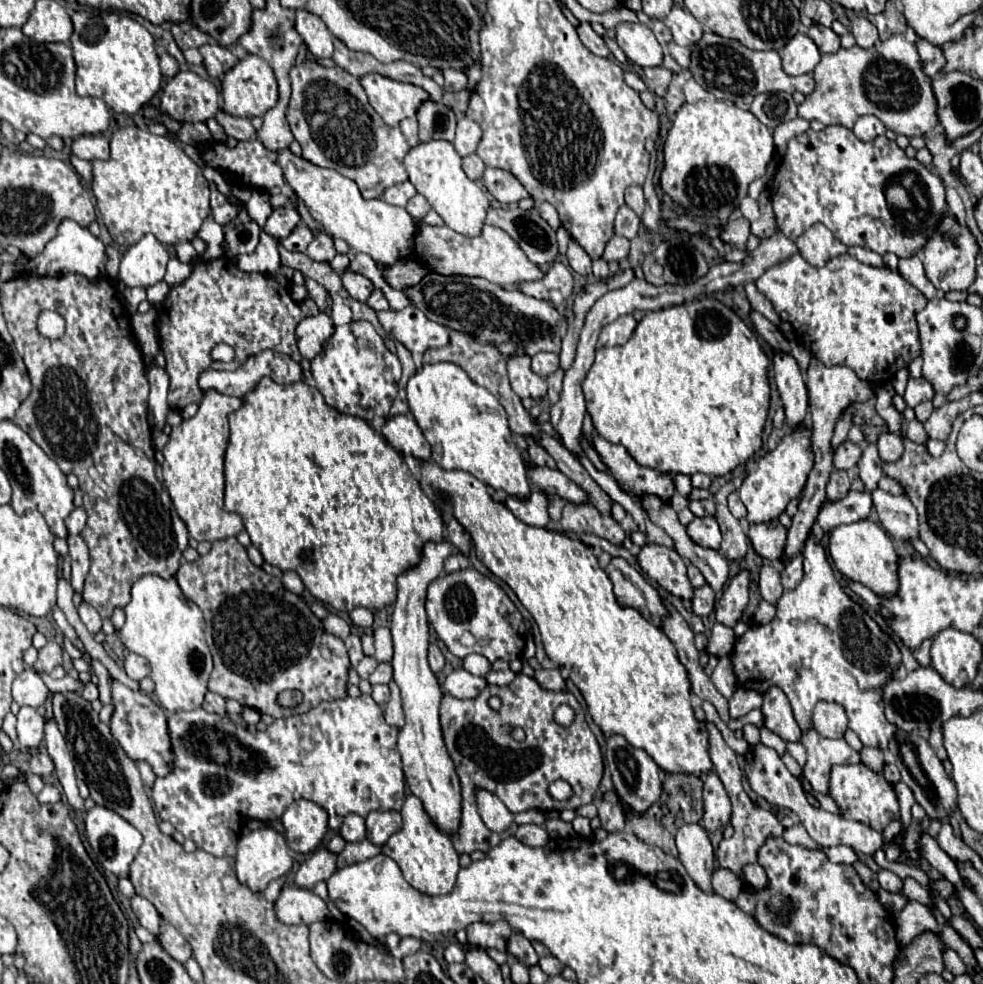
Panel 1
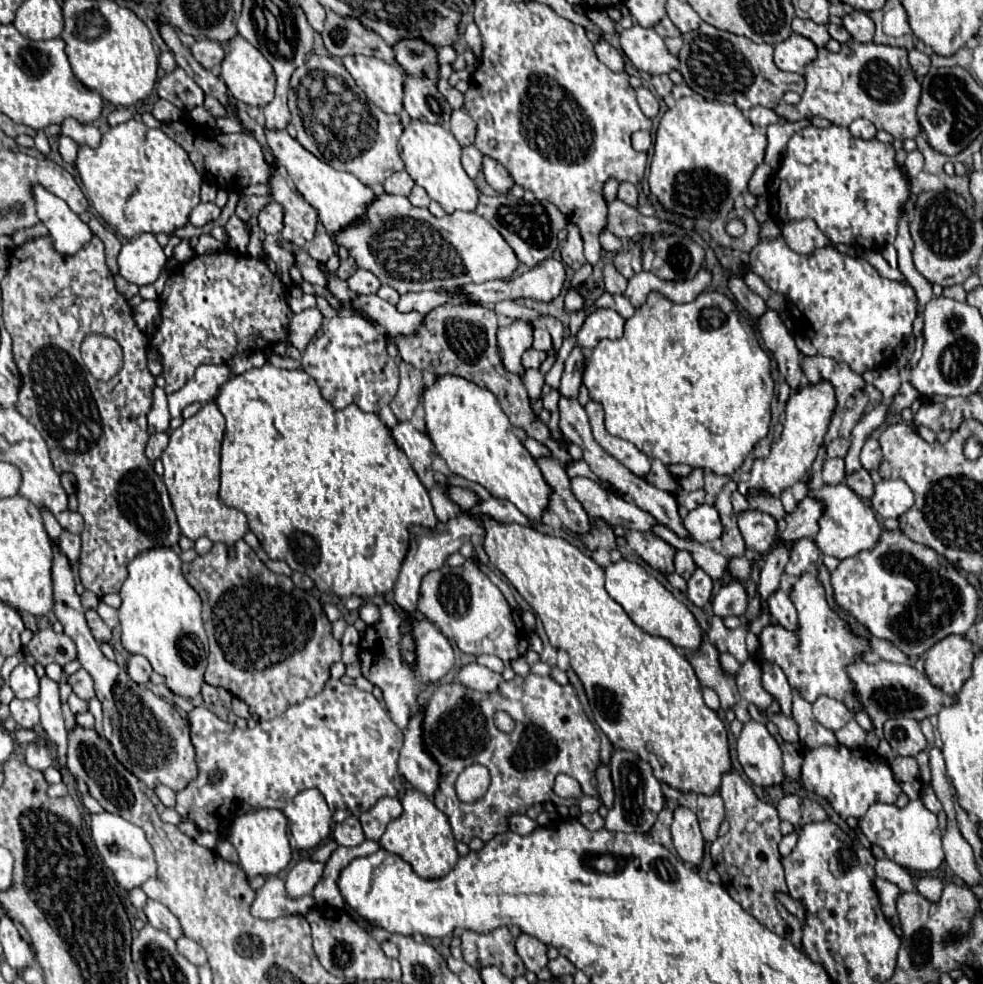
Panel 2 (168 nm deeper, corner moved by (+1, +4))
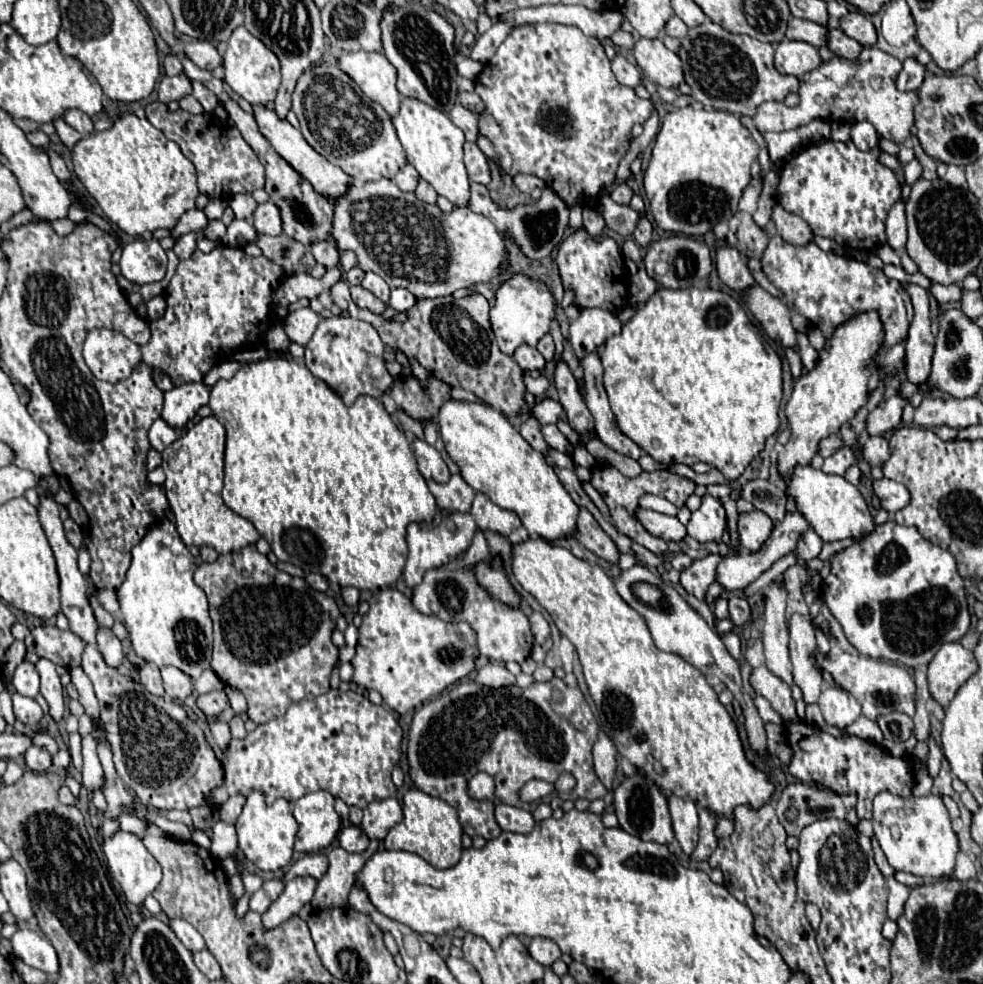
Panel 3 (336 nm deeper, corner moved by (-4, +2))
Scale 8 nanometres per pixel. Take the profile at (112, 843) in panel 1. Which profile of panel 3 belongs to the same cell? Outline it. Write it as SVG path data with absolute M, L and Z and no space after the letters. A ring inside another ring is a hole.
M118 831L112 839L104 841L104 855L110 875L120 883L124 897L134 905L142 905L142 901L156 889L156 885L162 879L162 869L158 861L152 857L152 853L144 847L142 839L136 837L134 833Z

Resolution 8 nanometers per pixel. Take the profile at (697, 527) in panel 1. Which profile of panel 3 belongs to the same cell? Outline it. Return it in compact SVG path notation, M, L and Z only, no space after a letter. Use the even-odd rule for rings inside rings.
M706 493L702 497L700 509L692 513L692 519L686 525L686 529L688 529L688 535L696 541L702 541L702 543L720 541L726 529L726 513L720 499Z

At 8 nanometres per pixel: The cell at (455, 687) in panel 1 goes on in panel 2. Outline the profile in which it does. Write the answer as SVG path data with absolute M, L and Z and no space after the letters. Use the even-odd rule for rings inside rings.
M469 663L463 669L459 669L457 681L463 687L469 687L473 691L495 691L503 679L499 673L493 673L491 669L483 667L483 665Z

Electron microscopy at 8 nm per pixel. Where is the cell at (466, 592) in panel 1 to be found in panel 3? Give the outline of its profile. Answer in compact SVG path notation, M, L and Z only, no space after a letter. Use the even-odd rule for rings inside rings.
M470 567L458 571L444 571L444 569L430 569L426 571L420 585L412 589L412 605L426 615L436 615L444 621L468 621L478 635L478 653L492 659L492 661L516 661L522 663L530 651L534 637L530 633L528 617L514 607L506 607L496 603L474 579Z

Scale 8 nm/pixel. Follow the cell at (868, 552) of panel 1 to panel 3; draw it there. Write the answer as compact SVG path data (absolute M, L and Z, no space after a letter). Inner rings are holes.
M796 465L792 475L786 479L786 495L794 499L798 513L804 515L804 519L810 523L810 527L824 539L824 541L838 541L856 537L860 539L868 531L874 529L872 515L868 511L868 505L852 483L848 483L840 475L828 475L820 469L814 469L810 465Z

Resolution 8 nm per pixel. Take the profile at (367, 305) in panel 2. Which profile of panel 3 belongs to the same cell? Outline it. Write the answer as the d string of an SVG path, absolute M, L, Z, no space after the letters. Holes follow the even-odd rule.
M352 285L350 287L350 293L352 293L352 299L354 299L354 303L360 307L360 309L370 309L372 313L382 313L384 311L384 303L378 299L378 297L374 297L368 289L362 289L360 285Z

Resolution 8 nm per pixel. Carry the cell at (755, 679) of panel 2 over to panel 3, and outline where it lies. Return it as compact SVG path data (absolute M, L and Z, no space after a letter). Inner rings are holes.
M760 665L752 671L750 677L752 687L756 689L758 695L766 697L772 707L780 713L784 725L786 725L786 737L792 749L792 759L788 763L788 771L792 777L804 781L804 783L816 783L820 787L832 789L836 793L856 793L858 795L858 817L860 819L870 819L872 815L872 799L880 791L890 791L900 797L910 797L912 787L914 787L914 773L912 773L912 763L904 757L894 757L882 747L860 739L856 735L846 735L846 737L832 737L826 731L820 731L818 727L806 725L798 715L796 715L796 701L792 699L790 685L786 685L780 677L774 677L766 665Z

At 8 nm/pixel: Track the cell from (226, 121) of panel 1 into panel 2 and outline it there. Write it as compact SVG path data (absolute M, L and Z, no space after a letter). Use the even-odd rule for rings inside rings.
M205 97L205 105L203 105L213 117L227 117L227 109L225 109L225 105L219 101L219 99L215 99L215 97Z

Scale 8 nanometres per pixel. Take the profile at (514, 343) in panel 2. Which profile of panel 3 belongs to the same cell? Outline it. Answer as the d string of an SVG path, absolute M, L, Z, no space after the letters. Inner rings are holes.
M516 273L496 289L496 305L490 309L490 323L502 353L512 355L522 343L536 345L546 335L554 319L554 297L544 281L536 281L524 273Z

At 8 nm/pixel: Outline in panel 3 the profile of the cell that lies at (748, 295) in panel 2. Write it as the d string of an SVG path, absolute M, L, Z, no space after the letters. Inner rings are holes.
M734 247L716 249L716 269L720 279L736 291L744 291L754 283L752 271L748 269L746 259Z

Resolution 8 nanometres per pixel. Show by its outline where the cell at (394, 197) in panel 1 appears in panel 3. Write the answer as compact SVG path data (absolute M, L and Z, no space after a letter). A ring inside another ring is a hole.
M406 163L406 165L394 175L392 181L394 181L402 191L414 191L416 185L418 185L418 179L420 179L418 171L416 171L410 163Z

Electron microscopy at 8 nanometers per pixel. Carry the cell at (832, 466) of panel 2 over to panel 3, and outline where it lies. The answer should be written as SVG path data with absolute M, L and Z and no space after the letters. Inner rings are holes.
M842 445L832 457L824 459L822 471L824 471L824 473L834 473L834 475L844 475L844 471L846 471L850 465L854 465L854 463L856 463L854 449Z

